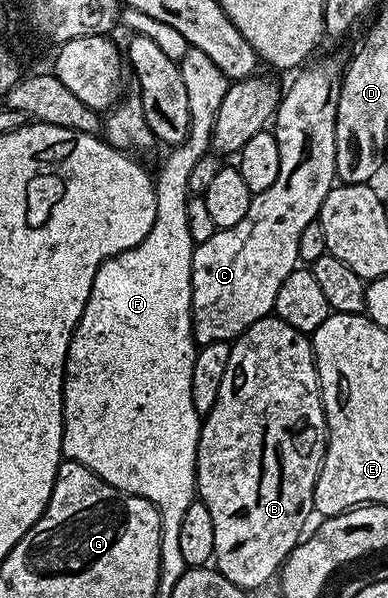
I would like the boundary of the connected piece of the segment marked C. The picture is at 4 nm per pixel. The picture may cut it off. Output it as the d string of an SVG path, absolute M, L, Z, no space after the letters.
M318 59L305 66L299 72L301 75L280 96L280 106L274 116L274 134L282 165L274 185L252 196L250 209L246 209L246 217L242 217L238 225L221 227L214 237L210 237L210 241L195 244L192 253L192 337L197 344L235 340L245 327L273 314L278 289L282 289L282 281L286 281L286 277L297 270L296 262L301 258L298 237L306 225L317 222L322 201L326 201L326 193L330 193L337 182L336 118L342 63L336 59Z

